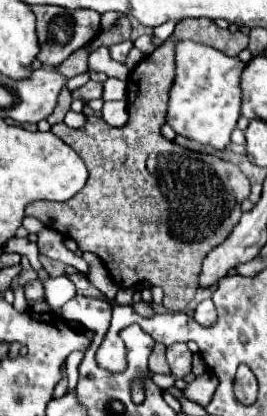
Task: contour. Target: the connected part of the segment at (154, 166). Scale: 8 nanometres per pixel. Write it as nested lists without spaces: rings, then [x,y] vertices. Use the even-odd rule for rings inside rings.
[[[187,18],[177,22],[173,34],[129,72],[127,94],[133,100],[129,100],[129,122],[125,126],[107,126],[107,122],[97,116],[89,116],[87,124],[79,130],[73,130],[65,124],[51,126],[51,132],[55,132],[55,136],[59,136],[83,158],[89,170],[89,180],[83,190],[79,190],[77,196],[65,202],[33,202],[25,208],[25,216],[35,216],[45,226],[55,228],[67,238],[73,238],[79,244],[81,252],[89,250],[97,254],[115,284],[119,284],[121,288],[133,288],[135,284],[145,280],[153,286],[161,286],[165,290],[163,306],[175,312],[183,312],[195,298],[205,256],[215,246],[219,246],[237,226],[241,218],[239,206],[249,196],[247,176],[243,176],[239,168],[223,160],[215,160],[215,156],[189,152],[161,136],[161,126],[167,112],[167,92],[175,72],[175,46],[179,40],[217,44],[217,48],[229,56],[237,56],[247,48],[249,42],[249,38],[239,30],[221,30],[213,20],[207,18]]]

